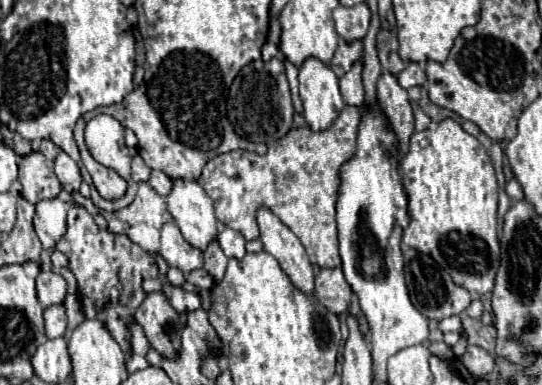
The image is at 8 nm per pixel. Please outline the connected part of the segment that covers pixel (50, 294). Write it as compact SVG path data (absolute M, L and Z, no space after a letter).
M40 271L40 275L36 277L36 291L38 301L44 307L60 305L66 297L66 281L56 271Z

